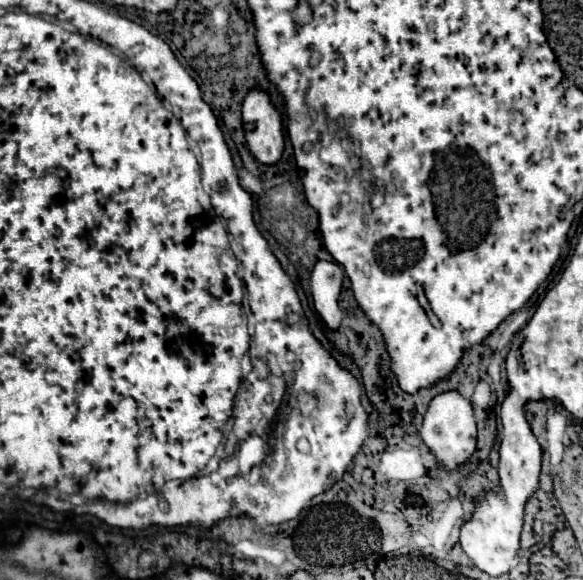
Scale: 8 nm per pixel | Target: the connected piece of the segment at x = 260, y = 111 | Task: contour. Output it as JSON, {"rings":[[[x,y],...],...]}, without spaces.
{"rings":[[[250,92],[250,96],[246,96],[242,104],[242,124],[244,124],[244,136],[246,136],[248,150],[256,158],[256,162],[264,166],[274,166],[284,152],[284,130],[282,130],[280,112],[270,104],[268,94]]]}

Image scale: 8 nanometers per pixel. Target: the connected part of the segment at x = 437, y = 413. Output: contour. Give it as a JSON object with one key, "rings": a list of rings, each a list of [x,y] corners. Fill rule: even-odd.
{"rings":[[[446,392],[436,396],[428,412],[424,416],[424,424],[420,428],[420,438],[428,446],[428,450],[436,456],[438,466],[454,472],[466,464],[466,460],[476,452],[476,422],[470,400],[466,400],[458,392]]]}

